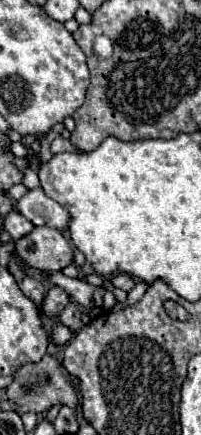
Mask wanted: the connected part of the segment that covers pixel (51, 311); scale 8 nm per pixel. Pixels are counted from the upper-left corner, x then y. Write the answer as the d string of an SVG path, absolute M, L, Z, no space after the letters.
M52 286L52 288L46 292L46 296L44 296L44 300L42 300L42 304L40 304L38 308L40 308L42 314L46 314L46 316L50 316L50 318L58 318L60 312L68 306L68 302L70 302L68 294L66 294L62 288Z

